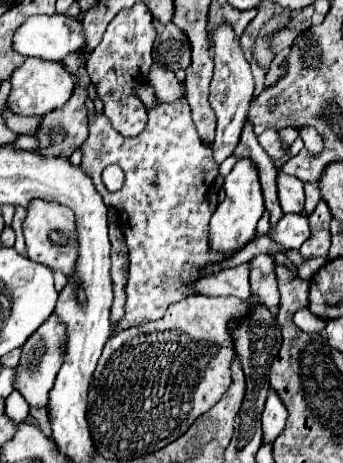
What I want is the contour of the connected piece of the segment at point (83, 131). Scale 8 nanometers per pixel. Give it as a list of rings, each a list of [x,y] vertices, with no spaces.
[[[71,53],[63,59],[63,65],[77,75],[77,85],[75,85],[75,91],[71,95],[71,99],[57,111],[51,111],[47,115],[43,115],[43,121],[41,121],[41,127],[37,131],[37,139],[39,139],[39,153],[43,155],[61,155],[61,157],[69,157],[79,145],[83,145],[83,141],[87,139],[87,107],[85,107],[85,101],[87,101],[87,89],[89,89],[89,75],[83,67],[83,63],[77,59],[77,53]]]

